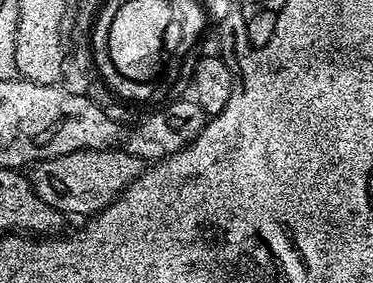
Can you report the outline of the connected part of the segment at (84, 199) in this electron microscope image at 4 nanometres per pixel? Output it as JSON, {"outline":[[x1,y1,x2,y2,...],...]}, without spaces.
{"outline":[[124,149,76,151,33,164,27,178,33,186,33,192,43,197,43,201,47,201,51,209,66,217,92,217,104,207,112,205,131,185,131,181,141,176,142,170,142,158,133,156]]}

